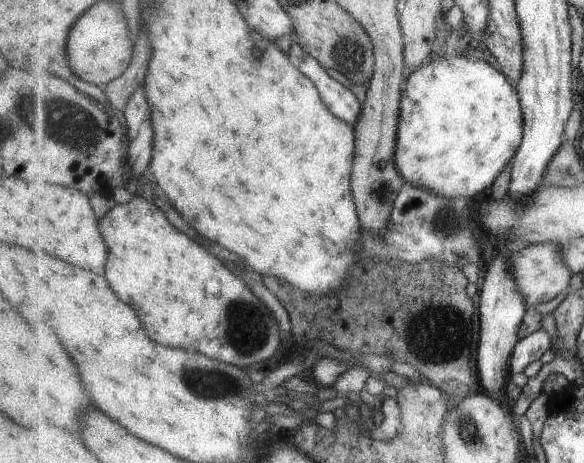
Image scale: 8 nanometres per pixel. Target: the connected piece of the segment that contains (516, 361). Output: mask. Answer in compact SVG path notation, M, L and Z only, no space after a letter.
M539 330L533 333L517 344L514 351L512 366L510 371L512 374L525 371L531 363L543 359L543 355L553 349L553 336L545 330Z

